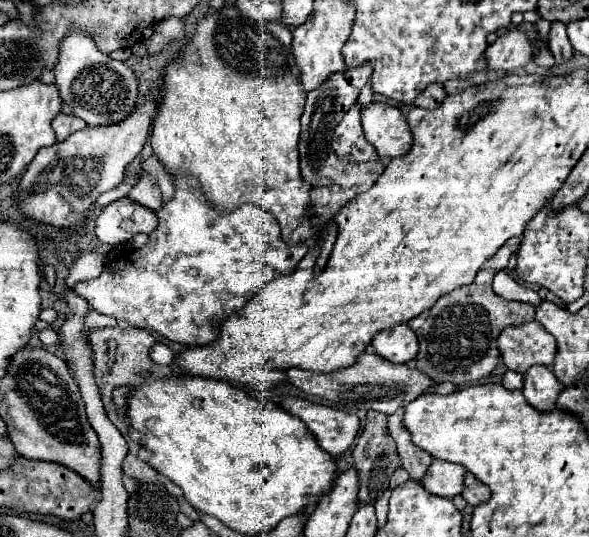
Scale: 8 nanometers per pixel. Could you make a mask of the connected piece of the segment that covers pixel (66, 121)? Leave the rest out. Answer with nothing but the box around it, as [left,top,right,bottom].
[53,114,87,142]

